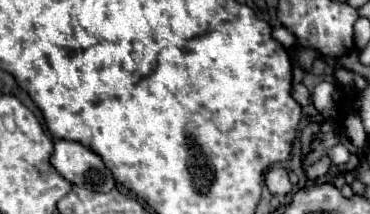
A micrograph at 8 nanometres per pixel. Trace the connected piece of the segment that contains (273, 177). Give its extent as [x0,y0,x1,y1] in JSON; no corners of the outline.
[265,168,293,196]

